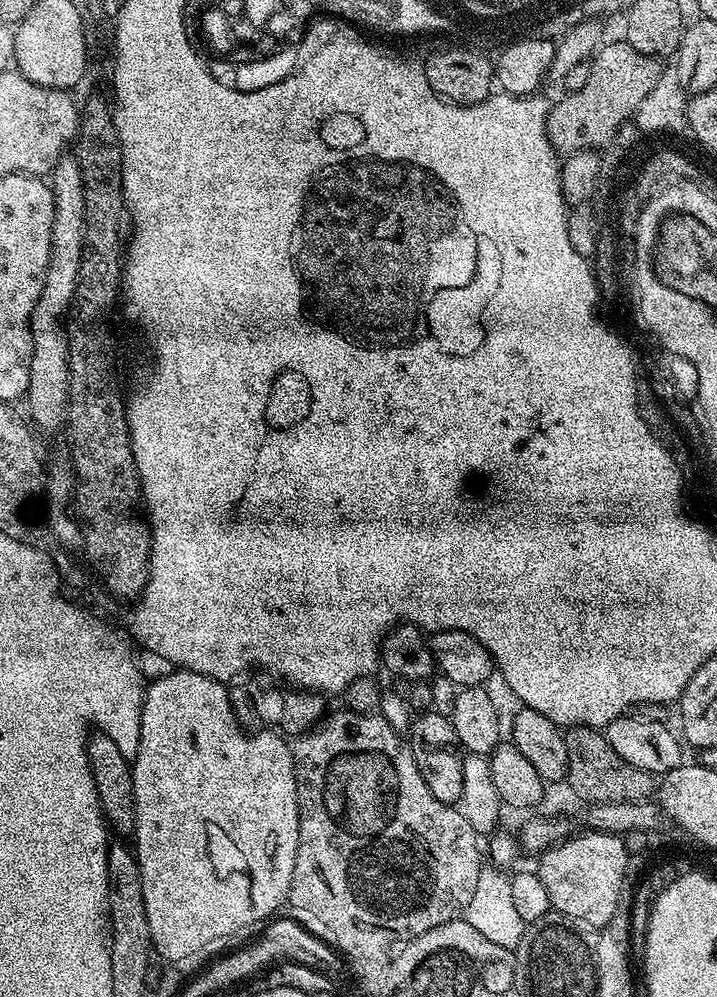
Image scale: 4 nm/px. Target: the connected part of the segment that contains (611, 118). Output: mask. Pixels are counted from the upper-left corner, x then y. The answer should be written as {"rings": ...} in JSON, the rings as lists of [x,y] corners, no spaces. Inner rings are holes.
{"rings":[[[620,38],[604,46],[590,60],[590,82],[586,82],[582,90],[567,93],[564,103],[556,108],[556,112],[548,110],[548,121],[544,128],[550,143],[554,142],[561,149],[578,149],[581,144],[592,144],[592,141],[611,135],[612,128],[639,103],[640,97],[648,92],[656,79],[656,67],[660,62],[655,57],[638,53]]]}

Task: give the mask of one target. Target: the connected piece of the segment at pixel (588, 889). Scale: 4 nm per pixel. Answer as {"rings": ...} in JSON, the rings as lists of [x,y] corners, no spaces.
{"rings":[[[603,831],[587,832],[580,840],[561,839],[539,853],[538,871],[546,885],[546,894],[550,894],[553,909],[602,929],[618,908],[623,871],[629,855],[623,835]]]}

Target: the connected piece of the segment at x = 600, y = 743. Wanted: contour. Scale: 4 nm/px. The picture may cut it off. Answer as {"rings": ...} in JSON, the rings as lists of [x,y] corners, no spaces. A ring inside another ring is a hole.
{"rings":[[[573,725],[565,731],[564,741],[567,750],[565,779],[576,796],[622,801],[622,798],[636,798],[648,792],[650,778],[645,773],[636,772],[624,758],[619,758],[599,729]]]}

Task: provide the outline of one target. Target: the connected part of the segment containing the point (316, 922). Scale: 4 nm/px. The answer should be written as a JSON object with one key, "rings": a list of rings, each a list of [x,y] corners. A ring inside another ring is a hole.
{"rings":[[[341,710],[330,716],[319,726],[297,735],[290,744],[292,760],[296,763],[296,789],[300,815],[298,842],[300,845],[296,851],[292,888],[288,891],[286,906],[292,910],[291,917],[305,931],[323,941],[329,949],[337,948],[348,959],[353,977],[357,981],[372,980],[372,976],[380,976],[380,972],[388,972],[389,966],[392,965],[392,957],[405,948],[411,940],[426,934],[426,930],[432,930],[434,926],[442,926],[446,922],[457,919],[467,909],[470,894],[474,894],[478,886],[478,874],[482,867],[482,861],[480,861],[482,840],[474,830],[474,826],[466,822],[459,807],[438,802],[438,798],[430,794],[430,786],[426,786],[426,778],[422,778],[418,770],[418,762],[414,762],[412,749],[408,747],[405,737],[394,731],[390,722],[386,722],[386,718],[370,712],[347,710]]]}

